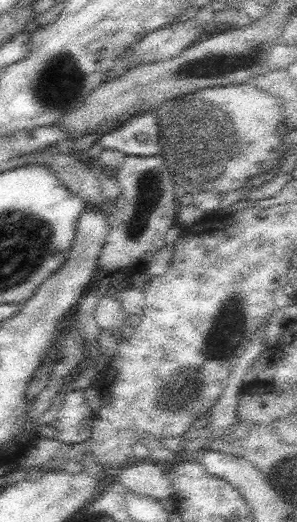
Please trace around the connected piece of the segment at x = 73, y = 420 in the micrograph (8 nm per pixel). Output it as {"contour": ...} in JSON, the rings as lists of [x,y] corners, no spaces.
{"contour":[[[85,390],[67,391],[63,406],[52,422],[56,429],[54,438],[67,444],[79,444],[91,438],[94,411],[89,406]]]}

